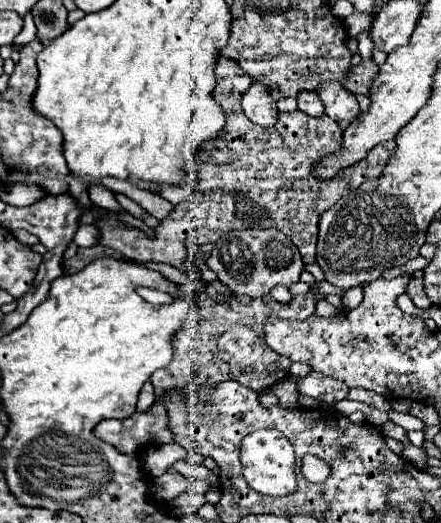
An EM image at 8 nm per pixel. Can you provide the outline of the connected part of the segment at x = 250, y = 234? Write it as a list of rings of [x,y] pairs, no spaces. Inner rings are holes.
[[[262,229],[262,231],[230,231],[220,241],[214,243],[214,249],[210,253],[210,259],[206,265],[218,275],[218,279],[236,295],[248,295],[248,297],[262,297],[268,295],[272,287],[284,285],[290,287],[300,279],[300,271],[304,269],[302,257],[294,243],[278,229]]]

